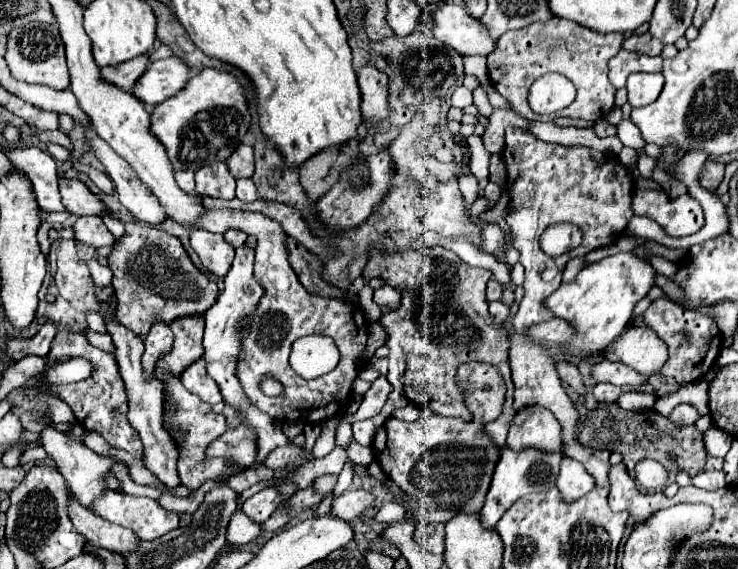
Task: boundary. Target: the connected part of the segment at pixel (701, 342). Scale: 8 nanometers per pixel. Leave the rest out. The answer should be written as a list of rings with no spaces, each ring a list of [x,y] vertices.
[[[661,297],[649,305],[649,309],[643,313],[643,321],[659,335],[659,339],[667,345],[669,349],[669,359],[661,367],[661,375],[673,377],[679,385],[689,385],[695,381],[701,381],[705,373],[715,365],[719,353],[721,353],[721,331],[713,319],[713,315],[697,313],[683,309],[679,303]]]

